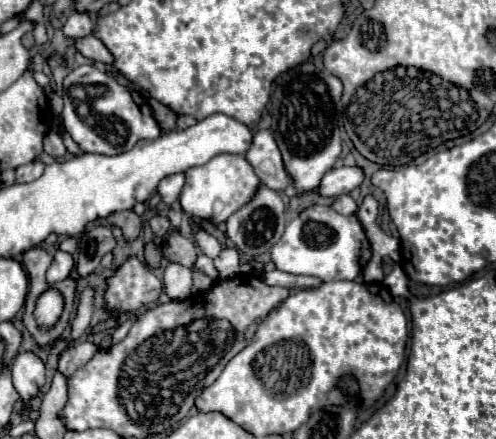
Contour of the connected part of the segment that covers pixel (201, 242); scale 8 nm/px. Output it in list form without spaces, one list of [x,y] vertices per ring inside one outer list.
[[[198,229],[196,233],[194,233],[194,239],[198,241],[198,247],[200,247],[200,251],[204,251],[208,257],[216,257],[218,255],[218,251],[220,251],[220,243],[212,237],[212,235],[208,235],[204,229]]]

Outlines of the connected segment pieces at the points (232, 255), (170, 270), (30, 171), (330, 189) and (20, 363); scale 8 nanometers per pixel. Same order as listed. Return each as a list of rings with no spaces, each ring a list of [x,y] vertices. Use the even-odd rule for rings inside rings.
[[[234,247],[222,249],[222,253],[216,257],[214,265],[218,269],[218,279],[220,281],[240,275],[240,257],[238,257],[238,251]]]
[[[170,263],[164,269],[164,289],[166,295],[174,301],[188,299],[192,289],[192,273],[180,263]]]
[[[38,159],[18,167],[16,169],[16,183],[30,183],[30,181],[38,179],[42,175],[42,169],[44,169],[44,165]]]
[[[338,167],[338,169],[332,169],[324,175],[320,185],[314,189],[314,193],[320,195],[320,197],[336,199],[336,197],[346,195],[352,189],[356,189],[362,183],[362,179],[364,179],[362,169],[358,169],[358,167]]]
[[[18,353],[12,365],[12,377],[22,401],[28,403],[44,385],[44,363],[34,353]]]

